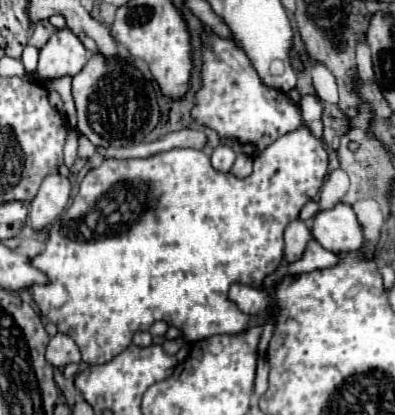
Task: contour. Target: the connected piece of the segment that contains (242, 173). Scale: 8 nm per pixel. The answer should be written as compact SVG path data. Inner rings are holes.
M238 154L234 166L232 166L232 174L238 178L246 178L250 176L250 158L246 154Z

